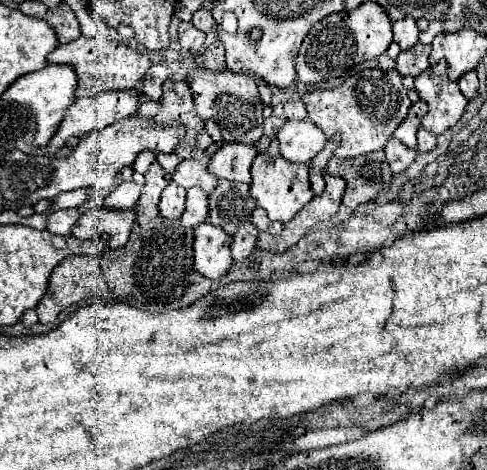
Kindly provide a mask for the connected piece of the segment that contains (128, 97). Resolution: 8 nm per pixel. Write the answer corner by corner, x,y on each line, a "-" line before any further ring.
114,90
114,92
104,92
104,94
98,94
98,96
94,96
94,98
76,98
70,106
68,106
68,110
64,112
64,120
60,122
60,128
56,130
56,134
50,138
50,142
46,144
46,148
42,148
42,150
36,150
34,154
36,156
40,156
40,154
44,154
44,156
52,156
58,148
62,148
64,144
66,144
66,140
68,138
72,138
72,136
80,136
80,134
88,134
88,132
94,132
94,130
102,130
104,126
110,126
112,122
116,122
116,120
120,120
120,118
128,118
128,116
132,116
134,112
136,112
136,108
138,108
138,92
136,90

